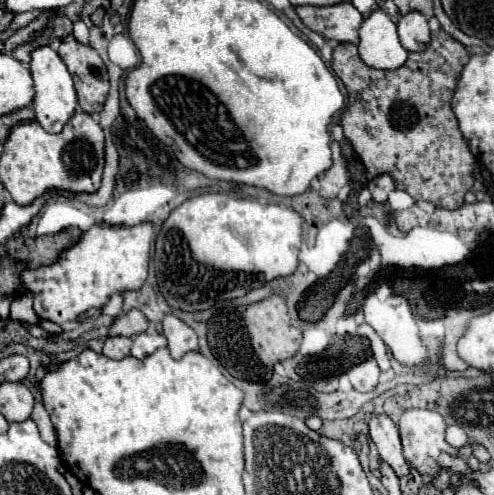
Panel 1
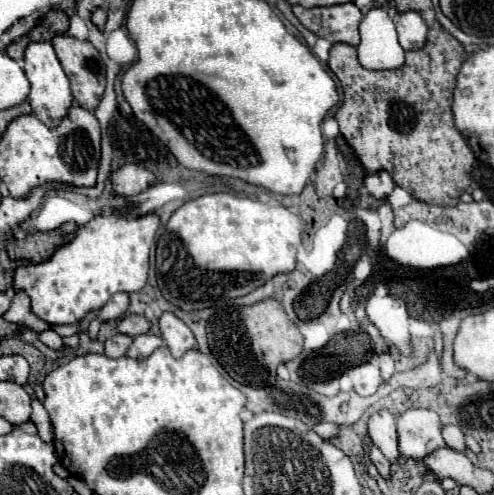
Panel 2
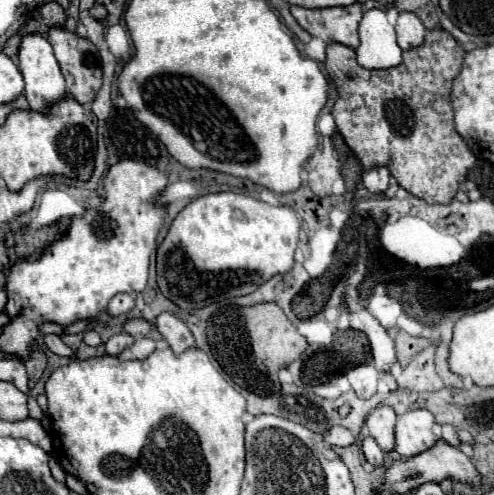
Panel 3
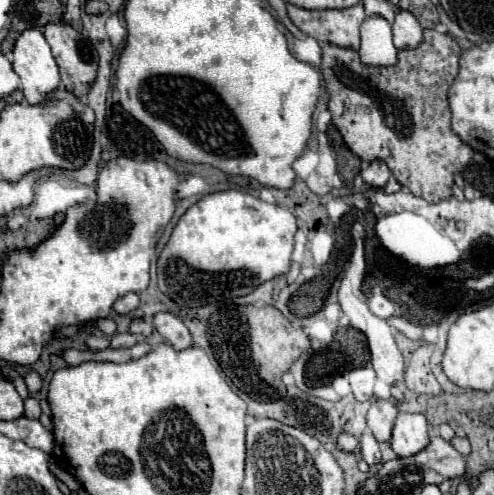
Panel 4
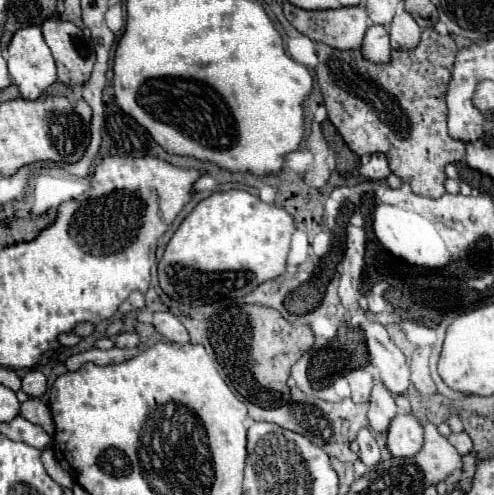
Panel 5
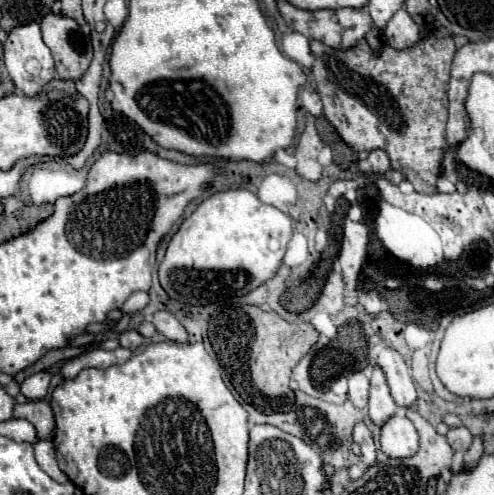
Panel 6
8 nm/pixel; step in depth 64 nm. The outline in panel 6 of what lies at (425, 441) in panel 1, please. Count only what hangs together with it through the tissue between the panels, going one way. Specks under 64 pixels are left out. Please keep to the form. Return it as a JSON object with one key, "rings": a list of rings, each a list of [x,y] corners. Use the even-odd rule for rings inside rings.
{"rings":[[[396,414],[382,426],[380,444],[390,458],[414,456],[418,452],[418,430],[406,416]]]}

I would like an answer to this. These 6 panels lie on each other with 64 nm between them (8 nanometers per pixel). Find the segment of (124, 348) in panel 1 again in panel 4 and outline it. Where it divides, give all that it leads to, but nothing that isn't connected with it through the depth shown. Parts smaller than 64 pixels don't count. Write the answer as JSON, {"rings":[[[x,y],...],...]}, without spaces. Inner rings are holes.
{"rings":[[[126,332],[126,334],[114,334],[114,336],[110,338],[110,348],[130,348],[130,346],[134,346],[136,342],[138,342],[136,336],[130,334],[130,332]]]}

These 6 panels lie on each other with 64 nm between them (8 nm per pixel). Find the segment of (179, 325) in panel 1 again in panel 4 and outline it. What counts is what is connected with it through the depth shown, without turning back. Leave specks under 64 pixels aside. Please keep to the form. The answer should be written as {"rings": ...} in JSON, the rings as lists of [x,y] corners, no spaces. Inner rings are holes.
{"rings":[[[160,312],[154,316],[154,328],[168,340],[168,344],[172,344],[176,350],[184,350],[188,346],[192,346],[192,336],[188,332],[188,328],[184,326],[184,322],[170,314],[170,312]]]}

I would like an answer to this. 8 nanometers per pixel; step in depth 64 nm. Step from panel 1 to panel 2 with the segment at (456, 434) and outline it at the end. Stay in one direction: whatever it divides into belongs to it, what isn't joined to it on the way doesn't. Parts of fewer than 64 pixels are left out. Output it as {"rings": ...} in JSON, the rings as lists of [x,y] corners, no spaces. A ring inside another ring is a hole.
{"rings":[[[444,426],[442,428],[442,434],[444,434],[444,440],[446,440],[446,446],[452,448],[452,450],[466,450],[466,442],[464,442],[464,434],[458,426]]]}

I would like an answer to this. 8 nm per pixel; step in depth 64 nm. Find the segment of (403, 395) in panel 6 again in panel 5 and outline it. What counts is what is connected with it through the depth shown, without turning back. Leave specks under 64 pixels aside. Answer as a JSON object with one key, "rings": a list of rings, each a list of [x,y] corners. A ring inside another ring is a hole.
{"rings":[[[366,320],[360,322],[360,328],[366,334],[370,364],[374,366],[376,376],[380,376],[380,380],[390,392],[406,392],[410,388],[410,370],[404,360],[404,354],[392,342],[386,326],[374,320]]]}

